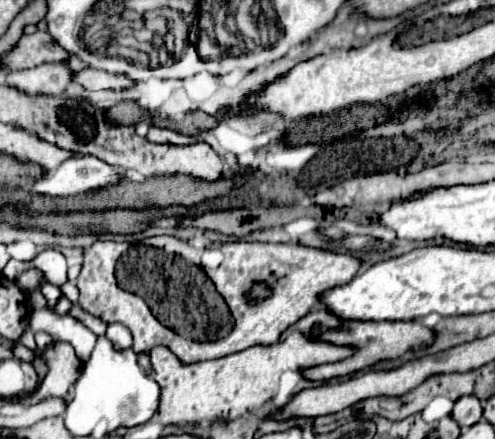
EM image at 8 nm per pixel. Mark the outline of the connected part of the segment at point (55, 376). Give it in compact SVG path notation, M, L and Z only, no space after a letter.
M67 342L51 344L45 350L43 358L49 364L49 374L43 378L41 386L33 394L21 398L21 404L25 406L39 404L49 396L65 396L81 376L83 362L77 358L75 350Z

